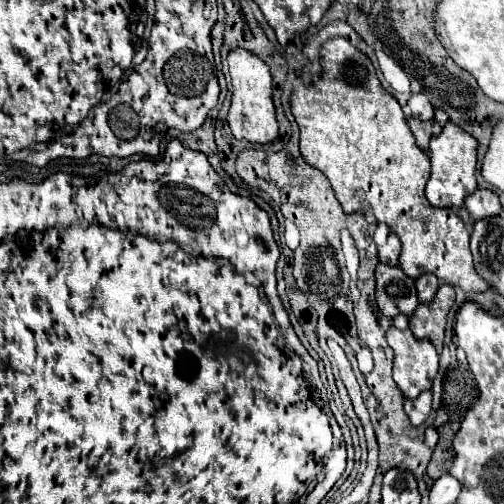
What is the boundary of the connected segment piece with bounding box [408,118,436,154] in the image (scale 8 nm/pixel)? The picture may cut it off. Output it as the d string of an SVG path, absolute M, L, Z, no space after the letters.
M408 118L408 126L410 126L410 130L412 130L414 138L416 138L416 144L420 146L420 150L422 150L422 152L426 152L426 154L428 154L428 140L430 140L430 138L432 138L432 134L434 134L436 122L432 120L432 124L428 122L428 124L424 126L424 124L418 124L418 122L412 122L412 120L418 120L418 118Z

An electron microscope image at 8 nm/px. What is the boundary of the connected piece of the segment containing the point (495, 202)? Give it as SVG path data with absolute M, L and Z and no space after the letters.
M478 188L474 190L474 194L466 196L464 206L470 212L472 220L484 220L484 218L498 216L502 210L498 196L492 190L484 190L484 188Z

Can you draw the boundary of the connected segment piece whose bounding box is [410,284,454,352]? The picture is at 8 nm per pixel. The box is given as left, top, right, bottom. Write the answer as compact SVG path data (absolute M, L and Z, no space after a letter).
M442 284L436 292L436 298L430 304L418 304L414 314L410 316L412 334L418 340L428 338L434 344L434 348L442 352L444 326L452 304L454 304L454 288L448 284Z

